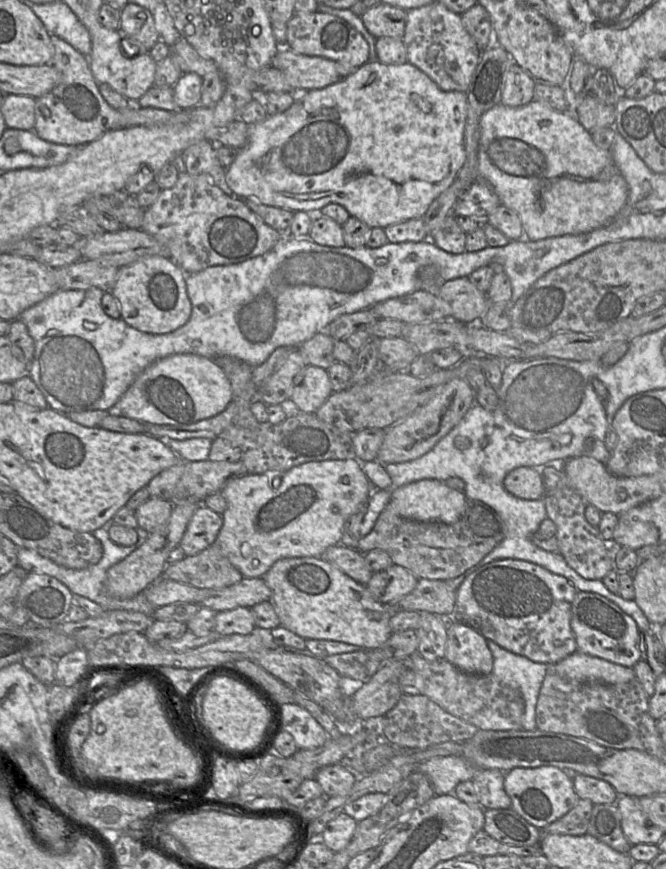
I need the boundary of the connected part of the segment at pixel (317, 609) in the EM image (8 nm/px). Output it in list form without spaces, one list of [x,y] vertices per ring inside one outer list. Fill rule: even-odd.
[[[322,557],[280,559],[265,573],[263,579],[271,590],[269,601],[280,625],[305,640],[332,640],[373,650],[382,646],[393,634],[390,619],[396,612],[395,607],[376,601],[365,585],[356,582]]]

